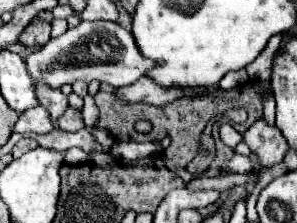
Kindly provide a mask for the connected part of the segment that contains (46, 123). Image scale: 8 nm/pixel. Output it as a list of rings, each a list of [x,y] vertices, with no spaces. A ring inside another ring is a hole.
[[[35,106],[27,112],[23,112],[17,120],[17,132],[37,132],[37,134],[47,134],[55,128],[55,122],[51,120],[49,112],[41,106]]]

